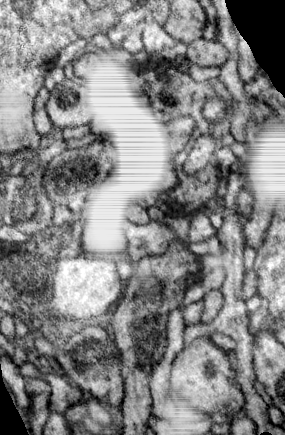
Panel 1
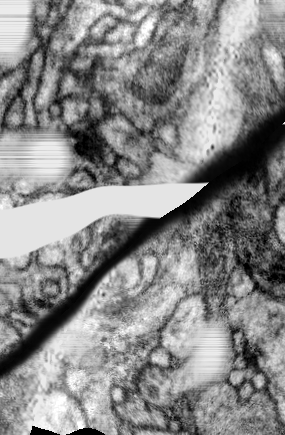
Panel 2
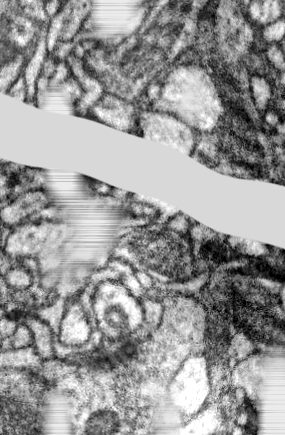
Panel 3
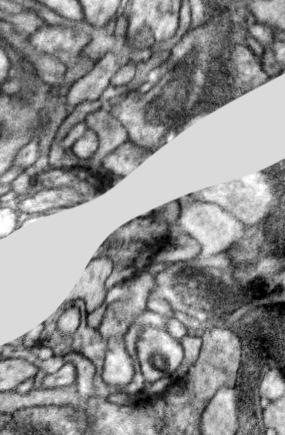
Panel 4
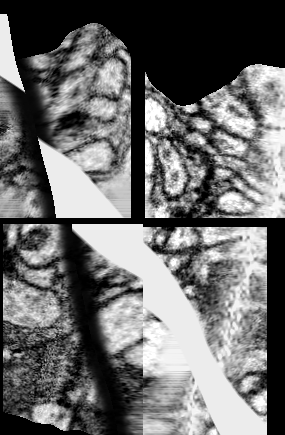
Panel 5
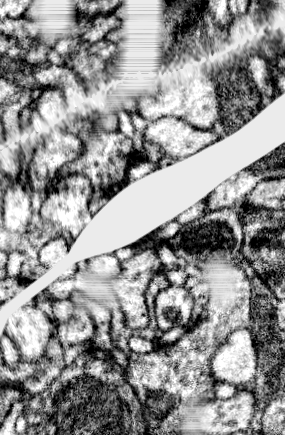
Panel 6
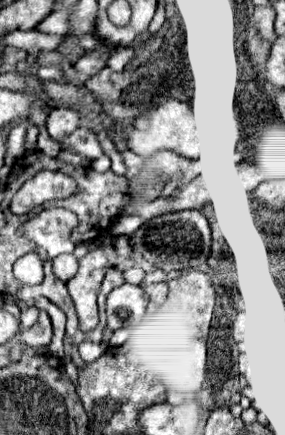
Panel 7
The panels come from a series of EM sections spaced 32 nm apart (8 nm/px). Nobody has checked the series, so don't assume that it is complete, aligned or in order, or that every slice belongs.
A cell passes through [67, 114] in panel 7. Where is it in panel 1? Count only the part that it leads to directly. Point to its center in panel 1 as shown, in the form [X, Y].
[199, 227]

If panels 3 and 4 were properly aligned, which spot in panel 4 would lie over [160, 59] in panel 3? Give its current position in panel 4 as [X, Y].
[179, 109]

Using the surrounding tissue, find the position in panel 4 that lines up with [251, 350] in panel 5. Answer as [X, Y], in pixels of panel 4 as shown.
[240, 70]

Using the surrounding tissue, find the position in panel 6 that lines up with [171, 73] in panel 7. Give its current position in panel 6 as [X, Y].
[172, 54]

